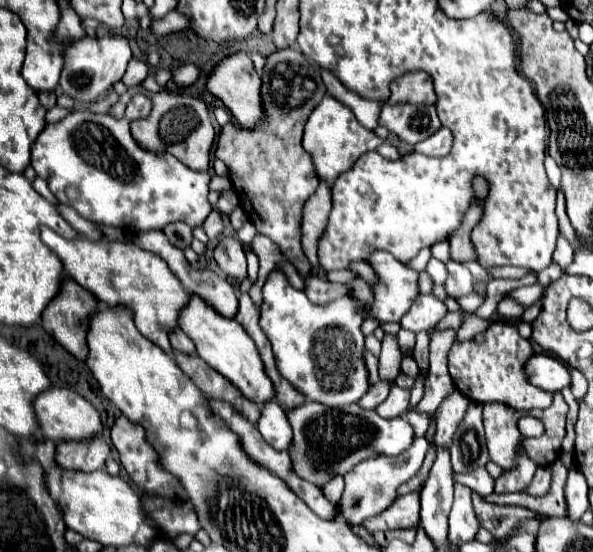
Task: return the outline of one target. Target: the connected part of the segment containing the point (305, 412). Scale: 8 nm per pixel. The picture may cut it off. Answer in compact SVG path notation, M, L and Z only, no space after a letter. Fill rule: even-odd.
M308 401L288 411L288 421L294 429L292 447L288 449L292 467L298 477L312 485L326 485L336 475L346 475L360 461L382 455L404 453L412 445L412 427L406 419L382 419L376 411L360 409L358 405L326 407Z

